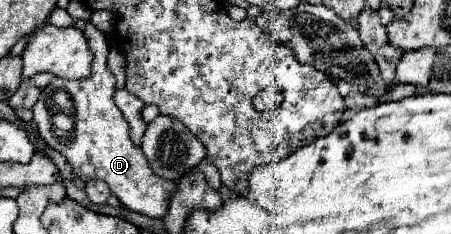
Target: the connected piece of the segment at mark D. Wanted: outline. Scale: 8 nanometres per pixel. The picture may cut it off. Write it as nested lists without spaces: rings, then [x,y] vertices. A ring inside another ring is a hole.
[[[87,19],[83,35],[93,51],[91,75],[79,81],[55,77],[43,91],[33,107],[39,135],[57,151],[61,151],[73,165],[75,173],[83,179],[101,179],[119,197],[119,201],[141,215],[165,217],[169,211],[169,197],[175,193],[177,183],[165,181],[149,169],[145,155],[129,139],[129,125],[123,113],[113,103],[115,77],[107,67],[109,45],[105,35]]]

